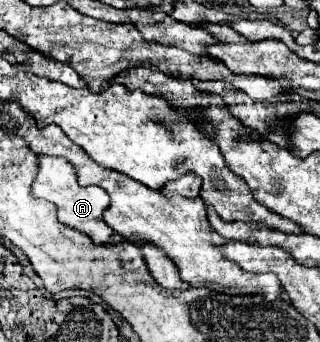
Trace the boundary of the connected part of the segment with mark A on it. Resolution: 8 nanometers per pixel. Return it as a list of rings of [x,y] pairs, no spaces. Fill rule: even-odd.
[[[45,155],[45,157],[37,159],[37,165],[39,165],[39,171],[31,185],[31,193],[33,193],[33,197],[51,201],[57,207],[57,219],[63,225],[67,225],[79,233],[85,233],[97,245],[113,245],[113,243],[123,241],[123,237],[117,233],[111,233],[111,227],[103,221],[103,211],[109,207],[109,195],[105,193],[105,189],[79,187],[77,175],[73,173],[73,165],[69,165],[63,157],[47,157]]]

